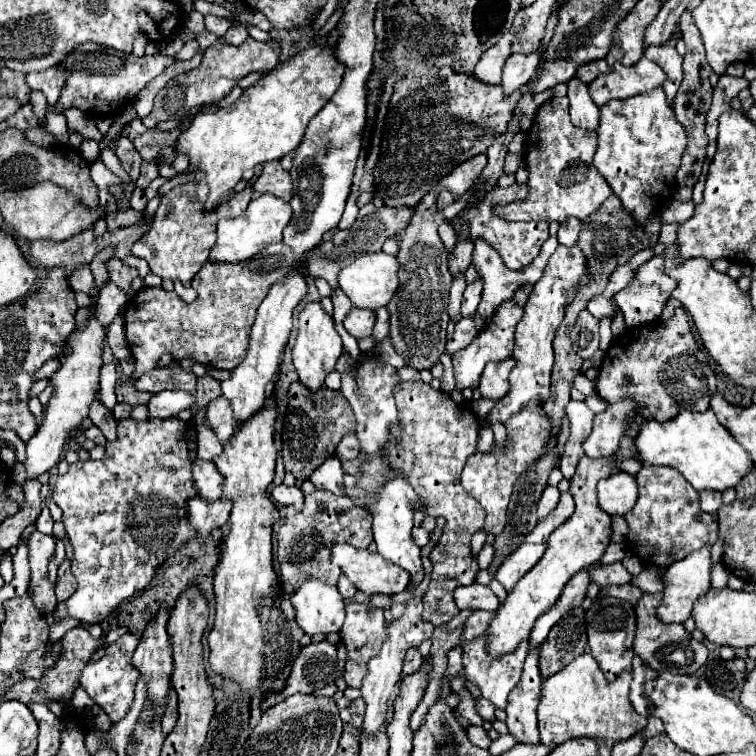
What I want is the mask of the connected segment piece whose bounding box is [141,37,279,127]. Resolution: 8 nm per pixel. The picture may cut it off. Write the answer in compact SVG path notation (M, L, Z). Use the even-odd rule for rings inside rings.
M247 37L243 45L235 47L235 45L223 45L223 43L213 43L205 55L203 61L197 69L185 71L181 75L177 75L175 79L171 79L155 97L153 103L153 111L151 115L143 117L143 125L145 127L157 127L157 123L173 119L173 121L181 121L189 115L189 111L197 105L211 105L221 101L223 97L227 97L231 93L231 89L249 73L253 71L271 71L275 65L279 63L279 45L277 41L269 41L269 43L259 43L253 37Z

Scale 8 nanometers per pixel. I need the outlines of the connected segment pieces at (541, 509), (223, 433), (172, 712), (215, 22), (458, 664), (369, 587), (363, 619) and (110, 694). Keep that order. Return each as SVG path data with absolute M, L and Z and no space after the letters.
M547 487L539 499L539 505L537 505L537 517L543 519L547 517L555 507L557 507L557 501L559 501L559 489L557 487Z
M219 397L209 403L207 407L207 419L211 421L211 427L221 443L227 443L235 433L235 419L231 415L231 405L225 397Z
M171 689L167 699L167 709L161 718L162 733L169 733L175 727L175 721L177 721L177 693Z
M205 15L205 29L209 33L215 33L215 35L223 37L229 27L231 27L231 23L227 19L221 19L221 17L215 17L215 15Z
M457 646L453 649L451 649L447 653L447 669L445 671L444 675L447 675L447 677L456 677L459 674L459 671L462 669L462 649L461 647Z
M339 543L331 549L331 559L341 567L345 577L367 595L395 595L407 589L409 575L405 569L383 559L379 553Z
M357 601L345 603L345 623L339 635L347 647L347 665L345 665L343 679L347 681L349 687L361 687L361 679L367 673L367 661L379 653L381 643L385 641L385 635L387 635L383 609L371 607L371 603L357 603Z
M127 633L123 635L121 639L117 639L115 643L107 645L105 649L105 655L97 661L89 661L83 671L81 671L81 677L79 677L79 683L81 687L89 693L89 697L113 719L117 717L119 721L129 713L129 707L133 703L133 697L135 697L135 683L139 679L139 673L137 669L131 665L131 655L133 651L137 649L137 643L139 639L133 635L133 633Z

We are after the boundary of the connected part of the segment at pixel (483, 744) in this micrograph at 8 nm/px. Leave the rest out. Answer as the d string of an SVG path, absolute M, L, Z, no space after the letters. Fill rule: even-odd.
M473 725L467 727L467 737L469 737L469 741L473 745L477 745L481 749L489 749L489 745L491 745L491 739L487 737L487 733L485 733L483 727L473 727Z

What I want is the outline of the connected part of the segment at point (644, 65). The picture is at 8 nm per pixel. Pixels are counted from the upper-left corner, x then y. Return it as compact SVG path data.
M643 57L631 67L615 63L615 67L607 75L599 75L599 79L589 83L589 93L593 101L601 107L611 99L627 99L663 83L665 73L653 61Z

